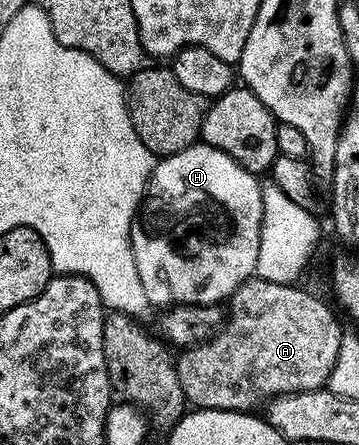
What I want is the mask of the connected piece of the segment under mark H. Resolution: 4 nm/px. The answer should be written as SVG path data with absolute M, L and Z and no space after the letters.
M195 144L184 151L168 157L161 157L152 167L152 176L148 180L140 209L136 211L136 218L132 221L132 251L134 264L138 264L138 276L142 276L142 288L146 288L146 296L152 301L153 307L167 308L173 304L220 304L231 299L234 291L256 273L258 260L258 244L260 243L260 229L262 228L262 192L261 179L242 168L226 152L207 144Z

